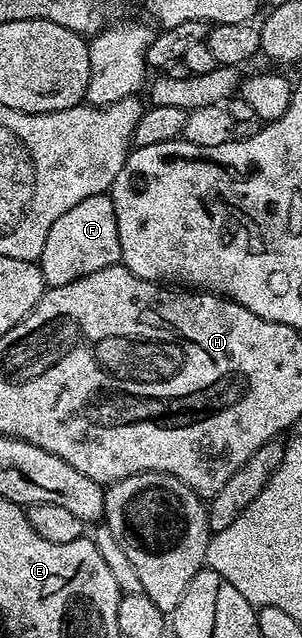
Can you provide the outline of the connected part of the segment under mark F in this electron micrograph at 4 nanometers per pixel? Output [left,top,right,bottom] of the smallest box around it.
[37,194,121,287]

